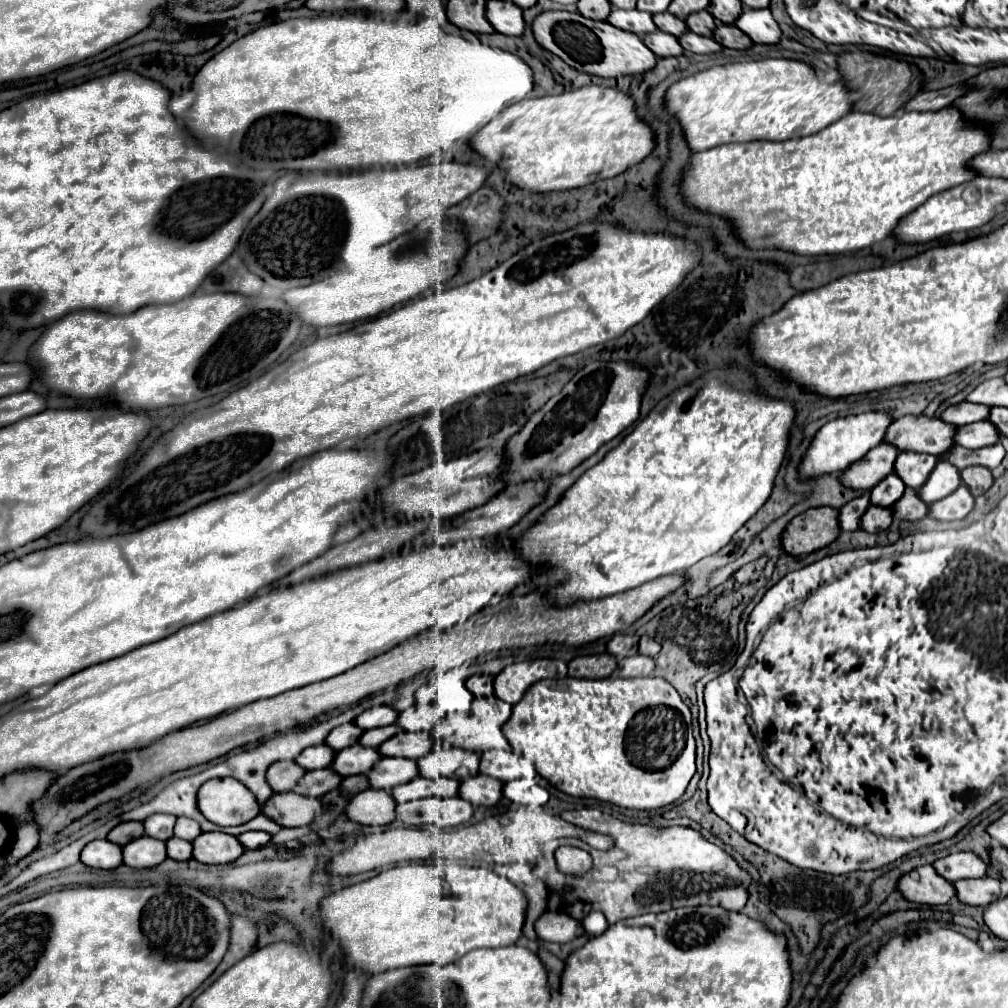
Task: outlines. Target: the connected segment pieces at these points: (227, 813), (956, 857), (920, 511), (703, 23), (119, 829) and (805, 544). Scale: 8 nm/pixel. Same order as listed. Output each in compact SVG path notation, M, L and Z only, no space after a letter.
M214 778L202 784L198 808L218 826L238 826L260 814L256 796L236 778Z
M958 852L934 862L934 868L948 882L958 882L964 878L984 878L988 876L986 862L974 852Z
M906 488L904 496L900 498L900 502L892 506L892 510L894 510L894 516L900 516L904 520L920 520L928 516L930 504L926 504L914 488Z
M700 10L700 12L694 12L686 18L686 24L688 24L688 30L700 34L700 36L712 36L714 28L716 28L716 20L710 16L708 10Z
M122 822L108 834L108 840L112 840L114 844L120 844L120 846L126 846L128 842L132 842L140 836L144 836L142 822Z
M832 506L808 508L792 518L782 534L782 548L792 556L802 556L830 546L840 536L840 510Z

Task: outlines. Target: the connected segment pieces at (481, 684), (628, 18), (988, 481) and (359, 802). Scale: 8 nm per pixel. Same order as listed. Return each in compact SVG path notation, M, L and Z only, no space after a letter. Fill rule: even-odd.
M474 674L466 680L466 686L474 696L492 696L494 694L494 676Z
M614 8L610 12L610 16L608 16L608 22L612 26L636 32L640 38L644 34L648 34L648 32L658 30L654 20L652 20L652 14L650 12L642 12L642 10L620 10L620 8Z
M970 466L970 468L964 468L962 480L972 488L972 494L974 494L974 496L984 494L984 492L992 486L992 482L994 482L992 472L990 472L988 468L984 468L984 466Z
M368 788L360 792L360 796L352 798L346 814L350 820L368 824L368 826L384 826L396 820L396 802L388 790Z

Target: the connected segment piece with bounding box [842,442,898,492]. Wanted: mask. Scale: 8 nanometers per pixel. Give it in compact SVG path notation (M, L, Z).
M882 442L876 448L872 448L862 460L848 466L848 470L842 476L842 484L848 488L862 488L870 492L880 480L884 480L888 474L894 472L894 462L898 456L898 448L890 442Z

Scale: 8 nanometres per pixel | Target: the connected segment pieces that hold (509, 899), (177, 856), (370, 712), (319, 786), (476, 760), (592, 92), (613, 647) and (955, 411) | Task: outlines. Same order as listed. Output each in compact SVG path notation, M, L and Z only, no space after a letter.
M408 864L390 868L366 882L344 888L320 902L320 922L340 940L356 968L370 974L412 964L450 964L476 948L498 948L516 944L522 936L528 898L508 878L488 868L456 864Z
M174 836L166 842L166 848L168 848L168 858L174 858L174 860L190 860L192 858L192 842L188 842L188 840Z
M372 706L356 718L356 724L364 730L370 730L370 728L394 724L396 720L398 720L398 712L392 706Z
M322 768L322 770L310 770L302 778L302 786L306 788L308 796L322 798L330 790L334 790L340 784L342 776L336 774L332 768Z
M436 748L428 756L422 756L418 760L420 776L426 778L448 776L448 778L464 780L476 776L478 766L480 766L480 756L476 752L462 748Z
M590 84L558 96L526 98L512 104L512 108L506 108L488 124L488 128L472 138L472 148L488 162L504 168L512 184L534 192L550 192L580 188L598 178L614 178L626 168L640 164L656 148L656 132L638 116L636 102L630 94L624 94L618 88Z
M614 634L612 640L608 642L608 654L616 656L616 658L634 656L636 650L638 650L636 644L638 644L638 636L636 634Z
M960 402L954 406L948 406L942 412L942 420L944 422L952 422L958 426L970 424L970 422L980 422L980 420L988 420L990 418L990 406L986 404L974 404L974 402Z

